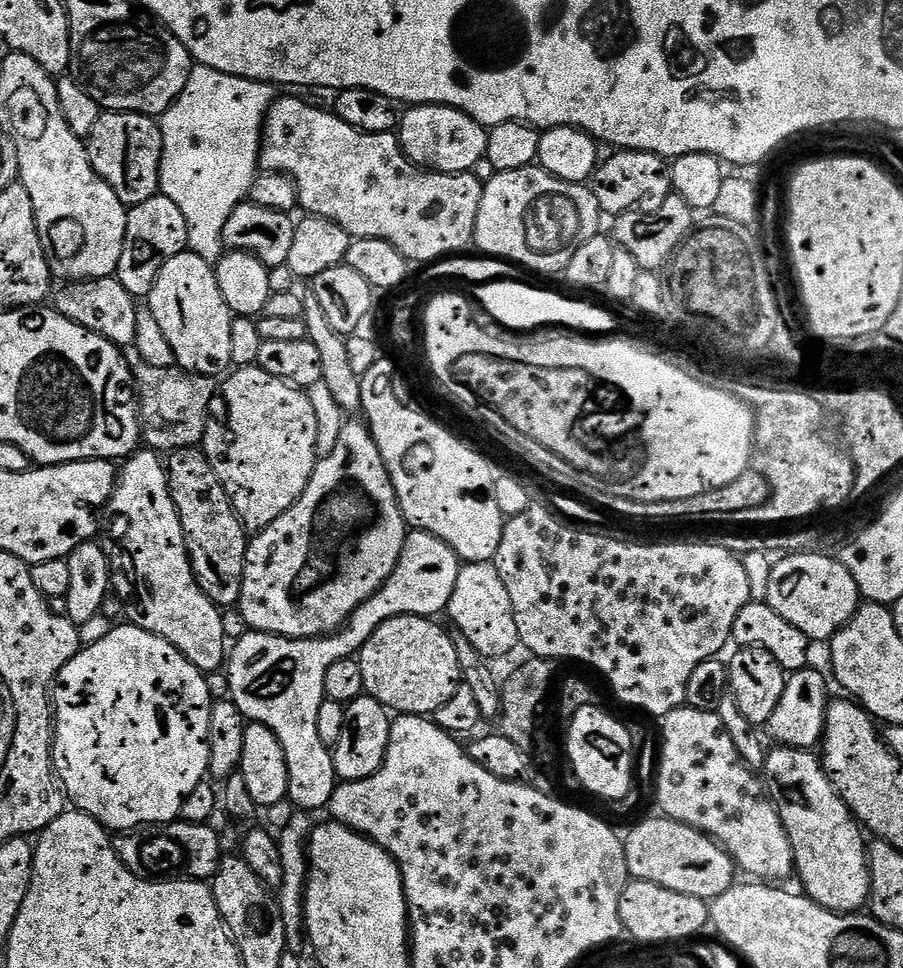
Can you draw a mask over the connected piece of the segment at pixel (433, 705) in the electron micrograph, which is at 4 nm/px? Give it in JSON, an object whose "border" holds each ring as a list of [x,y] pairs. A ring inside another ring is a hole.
{"border":[[[426,616],[390,618],[359,650],[365,693],[393,713],[431,717],[461,687],[458,650],[451,635],[436,623]]]}

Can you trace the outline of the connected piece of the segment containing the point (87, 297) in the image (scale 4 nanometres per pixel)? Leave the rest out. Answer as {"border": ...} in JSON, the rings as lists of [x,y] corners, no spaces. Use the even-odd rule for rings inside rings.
{"border":[[[115,276],[98,278],[97,280],[78,280],[57,287],[54,292],[54,307],[61,312],[70,322],[98,334],[124,350],[135,345],[136,331],[138,330],[138,300],[122,286],[122,282]]]}

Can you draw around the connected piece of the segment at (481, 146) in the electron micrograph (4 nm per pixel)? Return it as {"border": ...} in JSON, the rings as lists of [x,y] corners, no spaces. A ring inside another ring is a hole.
{"border":[[[417,104],[409,107],[400,117],[398,125],[398,135],[400,146],[404,150],[405,156],[413,164],[420,165],[425,170],[434,172],[472,172],[475,164],[485,159],[488,154],[488,134],[489,129],[480,124],[474,118],[470,118],[464,112],[459,112],[457,108],[450,108],[446,104]]]}

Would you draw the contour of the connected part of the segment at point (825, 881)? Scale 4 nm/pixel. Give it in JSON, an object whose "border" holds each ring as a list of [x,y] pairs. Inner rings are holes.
{"border":[[[783,746],[773,749],[764,758],[762,783],[776,807],[786,838],[790,838],[796,863],[794,872],[797,877],[800,875],[803,895],[831,912],[860,912],[868,903],[872,881],[860,821],[830,782],[815,751]]]}

